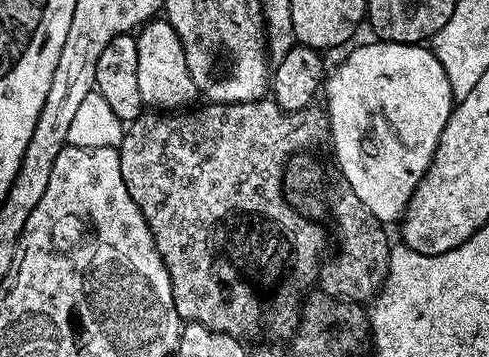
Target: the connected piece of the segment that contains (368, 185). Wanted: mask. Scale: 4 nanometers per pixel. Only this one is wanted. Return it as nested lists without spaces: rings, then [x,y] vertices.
[[[380,39],[370,42],[370,45],[361,45],[358,49],[350,48],[341,66],[326,76],[323,108],[329,114],[331,146],[337,156],[337,165],[349,184],[346,185],[348,192],[355,194],[375,219],[382,223],[397,223],[402,220],[415,187],[419,187],[435,155],[435,147],[439,147],[455,98],[451,83],[447,83],[447,71],[443,71],[443,63],[439,63],[432,48],[424,44],[404,45]]]

